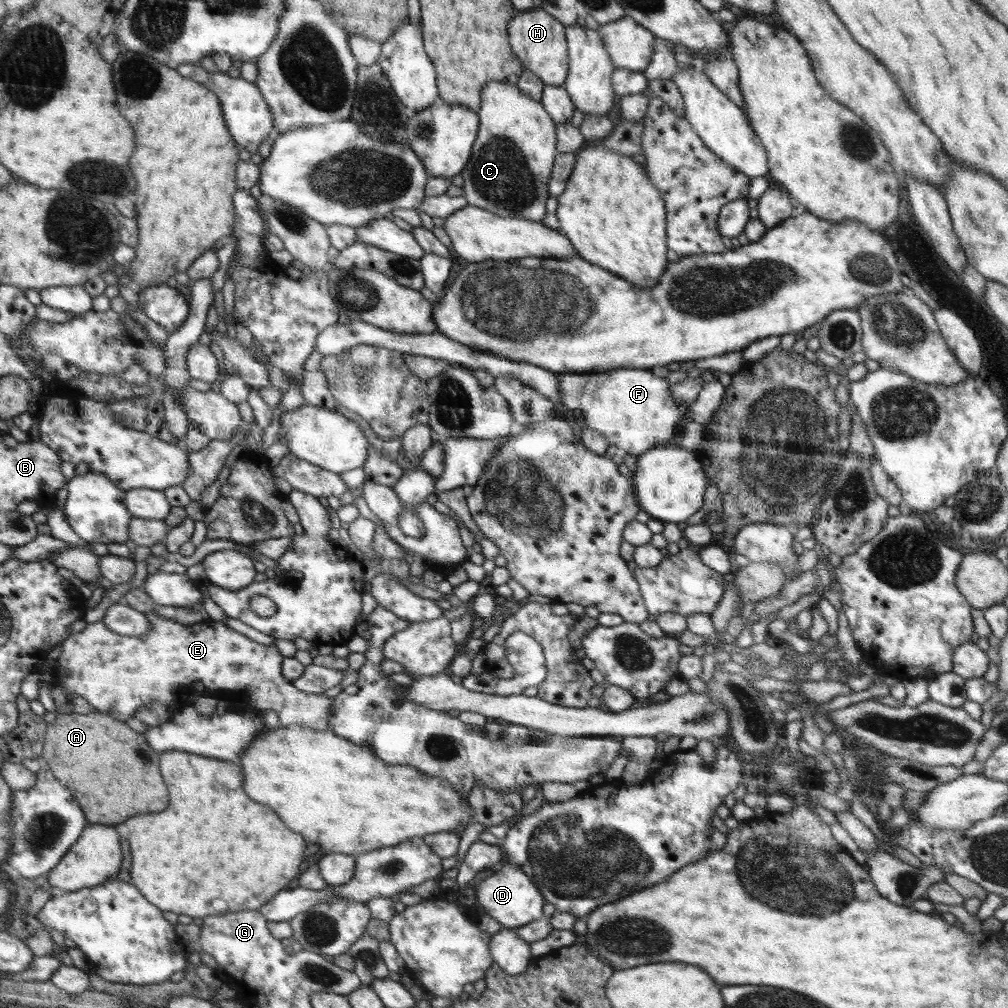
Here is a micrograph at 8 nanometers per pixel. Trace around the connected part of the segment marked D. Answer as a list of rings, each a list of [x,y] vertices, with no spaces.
[[[504,863],[503,868],[494,875],[476,884],[476,898],[483,911],[504,927],[516,929],[538,921],[543,916],[542,907],[546,903],[543,893],[523,868]]]

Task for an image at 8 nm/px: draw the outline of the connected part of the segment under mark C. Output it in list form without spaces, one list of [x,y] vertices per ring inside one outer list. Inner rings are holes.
[[[489,82],[482,92],[482,108],[478,111],[481,125],[474,152],[461,173],[463,197],[469,205],[483,207],[502,218],[525,218],[536,222],[544,219],[548,186],[554,172],[556,156],[556,124],[543,103],[524,94],[514,83]]]

